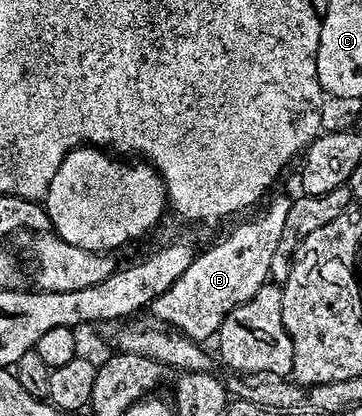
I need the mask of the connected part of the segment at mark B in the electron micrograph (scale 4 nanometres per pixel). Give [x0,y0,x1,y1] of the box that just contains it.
[148,197,291,343]

